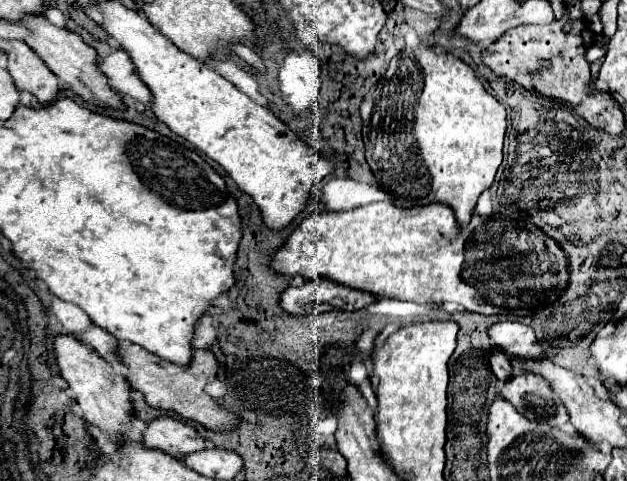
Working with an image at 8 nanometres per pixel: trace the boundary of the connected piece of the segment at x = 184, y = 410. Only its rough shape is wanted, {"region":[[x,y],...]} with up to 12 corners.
{"region":[[118,345],[126,381],[148,405],[172,409],[206,429],[236,417],[204,385],[218,363],[192,349],[186,367],[140,345]]}

